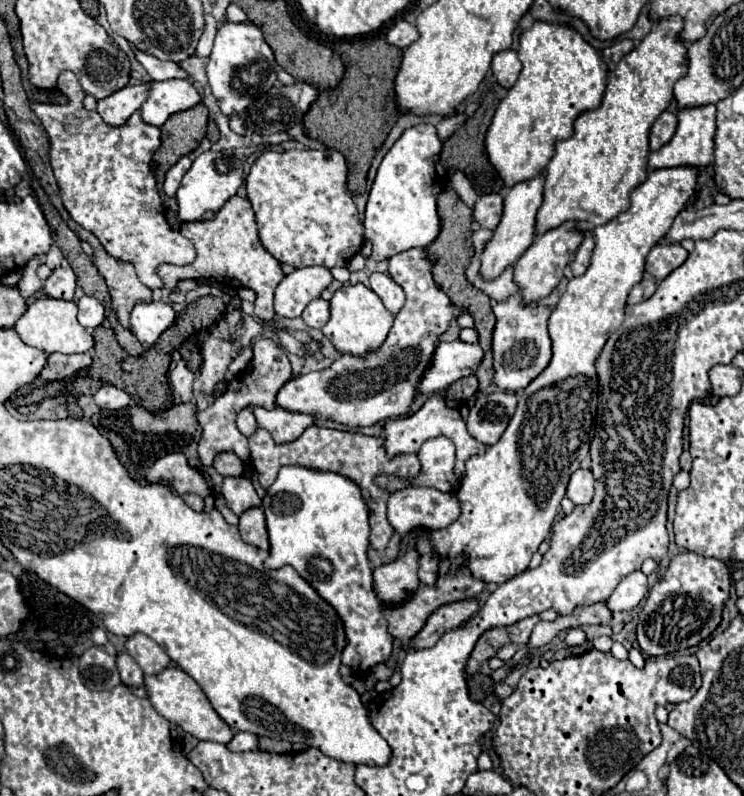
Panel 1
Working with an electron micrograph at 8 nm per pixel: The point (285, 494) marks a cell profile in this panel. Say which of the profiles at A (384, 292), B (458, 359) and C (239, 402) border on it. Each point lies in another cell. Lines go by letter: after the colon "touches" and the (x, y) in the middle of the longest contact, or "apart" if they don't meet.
A: apart
B: apart
C: apart

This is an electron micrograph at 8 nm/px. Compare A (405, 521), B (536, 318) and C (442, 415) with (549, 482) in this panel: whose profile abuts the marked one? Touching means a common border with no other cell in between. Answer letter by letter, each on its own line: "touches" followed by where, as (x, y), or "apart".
A: touches (454, 520)
B: touches (551, 350)
C: touches (470, 457)

